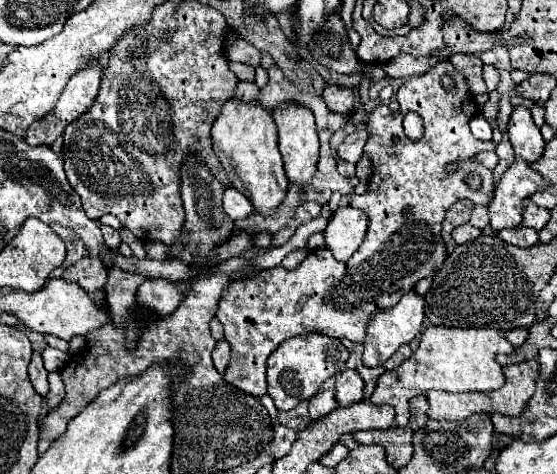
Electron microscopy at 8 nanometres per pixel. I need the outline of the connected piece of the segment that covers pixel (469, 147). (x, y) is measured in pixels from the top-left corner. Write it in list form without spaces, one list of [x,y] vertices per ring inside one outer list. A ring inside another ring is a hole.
[[[442,62],[442,64],[434,66],[432,70],[428,70],[426,74],[422,74],[422,76],[418,76],[418,78],[412,78],[412,80],[406,80],[406,82],[402,84],[402,88],[398,90],[398,102],[400,102],[400,110],[402,110],[398,116],[390,116],[388,106],[386,106],[386,104],[380,104],[380,106],[376,106],[376,108],[370,112],[368,122],[366,122],[368,142],[366,142],[366,146],[364,146],[364,152],[366,152],[368,156],[374,158],[372,178],[370,178],[370,182],[368,182],[366,194],[362,194],[362,196],[358,196],[358,194],[348,194],[350,206],[360,208],[360,210],[368,216],[368,232],[366,232],[366,236],[364,236],[362,246],[356,250],[356,254],[354,254],[348,262],[338,262],[338,260],[332,258],[332,254],[330,254],[328,248],[318,248],[318,250],[312,250],[312,254],[308,254],[306,260],[304,260],[298,268],[294,268],[294,270],[286,270],[286,268],[282,268],[282,266],[274,266],[274,268],[266,270],[266,274],[260,274],[258,278],[234,278],[234,280],[230,280],[230,282],[224,286],[222,300],[220,300],[220,306],[218,306],[218,312],[216,312],[216,318],[218,318],[218,320],[222,322],[222,326],[224,326],[224,338],[226,338],[226,342],[232,346],[232,358],[230,358],[230,366],[228,366],[228,370],[226,370],[226,374],[224,374],[224,380],[226,380],[228,384],[240,388],[242,392],[256,394],[256,396],[266,394],[266,360],[268,360],[268,356],[280,346],[280,342],[284,342],[284,340],[290,338],[290,336],[298,336],[298,334],[306,334],[306,332],[322,332],[322,334],[332,336],[332,338],[348,338],[348,340],[352,340],[352,342],[362,342],[364,330],[366,330],[366,322],[370,320],[370,314],[374,314],[374,310],[378,310],[378,308],[382,308],[382,306],[392,306],[394,302],[398,302],[398,298],[400,298],[402,294],[406,294],[408,290],[412,290],[412,288],[416,286],[418,280],[422,280],[422,278],[426,278],[426,276],[434,276],[434,274],[442,268],[442,262],[444,262],[444,258],[446,258],[446,248],[444,248],[440,230],[442,230],[442,220],[444,220],[446,210],[448,210],[456,200],[460,200],[460,198],[470,198],[474,204],[488,204],[488,202],[490,202],[490,198],[492,198],[492,172],[486,170],[486,168],[480,166],[480,164],[470,162],[470,158],[472,158],[474,154],[482,152],[482,150],[494,150],[496,144],[494,144],[494,142],[476,140],[476,138],[470,134],[468,120],[478,112],[478,106],[474,104],[472,94],[470,94],[468,88],[466,88],[464,76],[458,74],[450,62]],[[446,74],[452,76],[452,80],[454,80],[454,88],[452,88],[452,90],[446,90],[446,88],[442,86],[442,76],[446,76]],[[408,112],[416,112],[416,114],[424,120],[424,136],[422,136],[420,140],[410,140],[410,138],[404,134],[402,120],[404,120],[404,116],[406,116]],[[394,134],[398,134],[398,146],[392,142]],[[450,162],[458,162],[460,168],[458,168],[452,176],[446,176],[446,170],[444,170],[444,168],[446,168]],[[470,174],[478,174],[478,176],[482,178],[480,188],[474,190],[474,188],[470,188],[470,186],[466,184],[466,178],[468,178]]]

